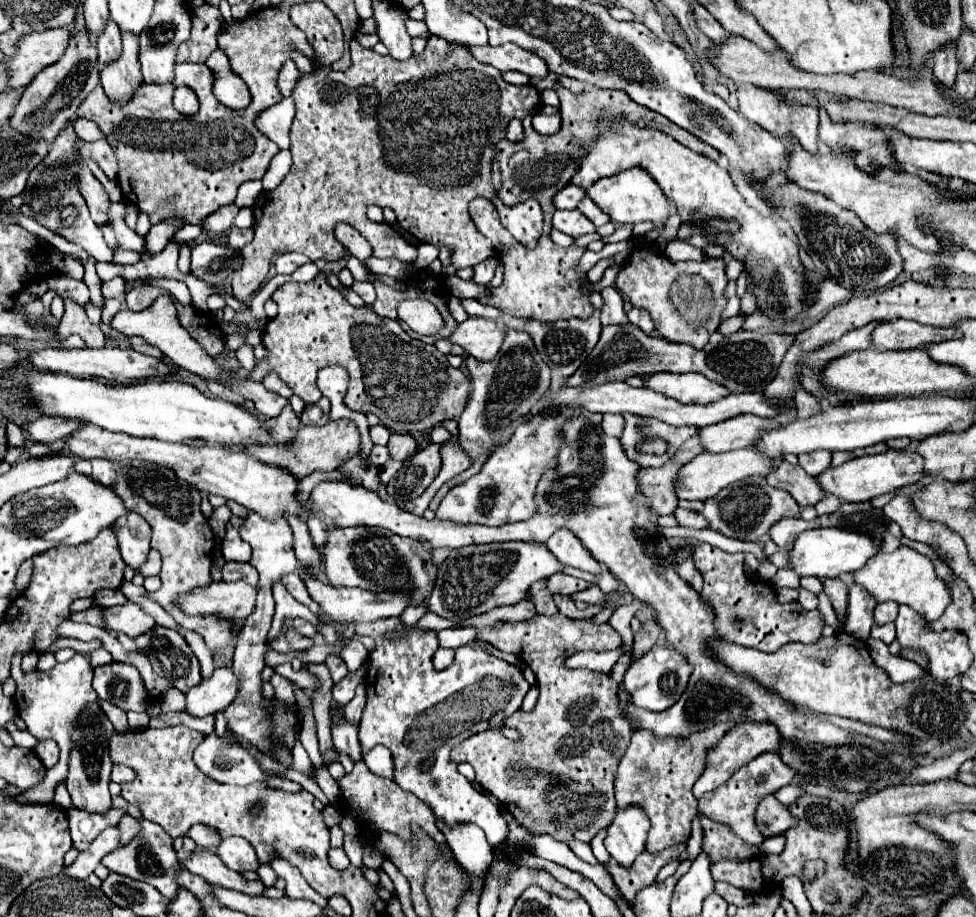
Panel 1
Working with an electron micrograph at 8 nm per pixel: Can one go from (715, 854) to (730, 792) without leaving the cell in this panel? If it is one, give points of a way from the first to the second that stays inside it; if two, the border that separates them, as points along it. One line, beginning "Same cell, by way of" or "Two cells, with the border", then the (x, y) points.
Two cells, with the border (699, 814), (708, 819), (729, 825), (735, 836), (739, 837), (739, 840), (745, 841), (747, 844), (753, 845), (758, 849)

